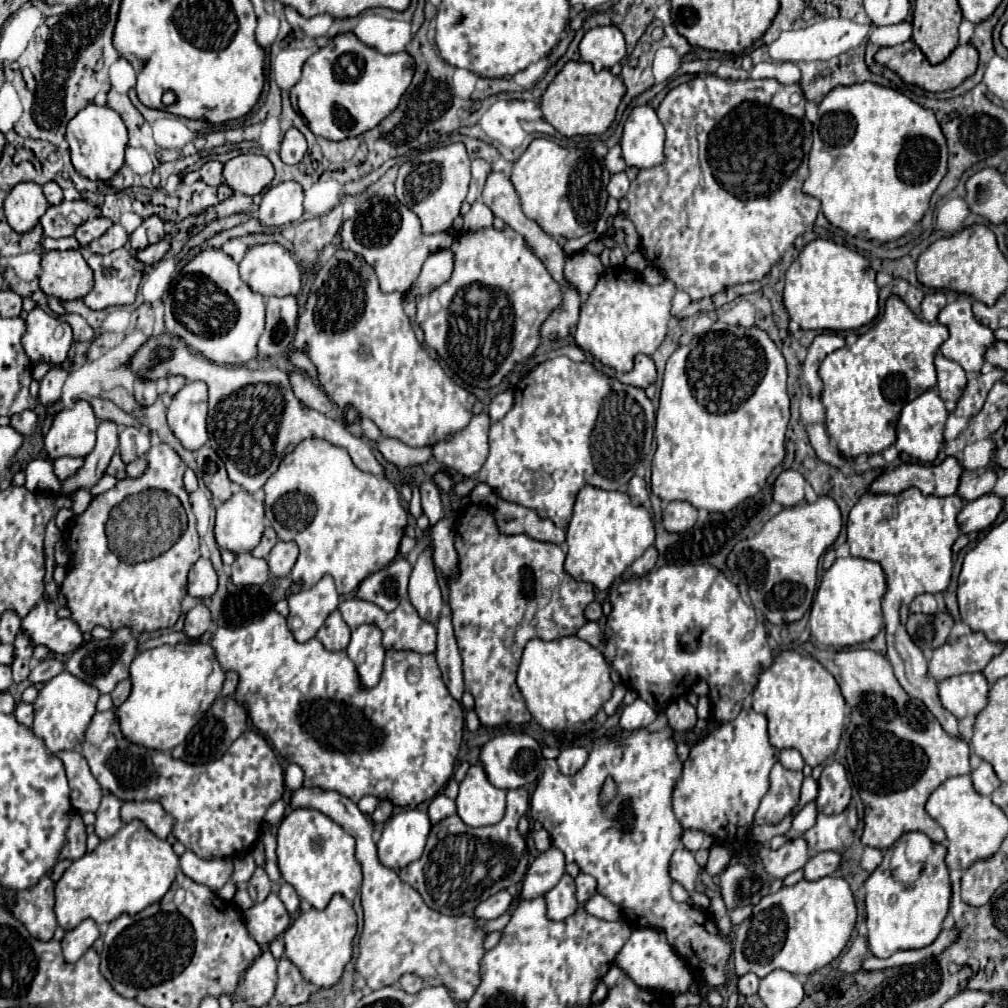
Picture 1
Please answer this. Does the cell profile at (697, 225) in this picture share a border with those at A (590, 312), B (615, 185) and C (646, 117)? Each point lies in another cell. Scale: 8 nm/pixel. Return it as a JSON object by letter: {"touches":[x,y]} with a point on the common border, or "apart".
{"A":{"touches":[671,282]},"B":{"touches":[628,189]},"C":{"touches":[663,143]}}

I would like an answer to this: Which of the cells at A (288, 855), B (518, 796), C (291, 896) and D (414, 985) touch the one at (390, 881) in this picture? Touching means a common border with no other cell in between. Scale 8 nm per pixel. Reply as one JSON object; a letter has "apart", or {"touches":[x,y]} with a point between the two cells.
{"A":{"touches":[344,831]},"B":{"touches":[426,903]},"C":"apart","D":{"touches":[414,975]}}

